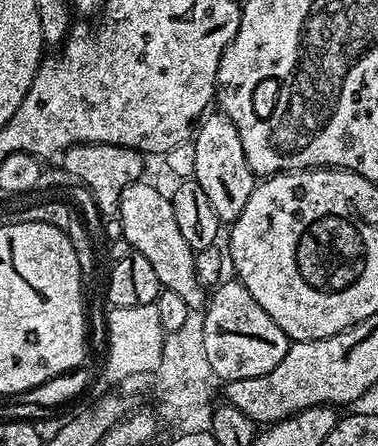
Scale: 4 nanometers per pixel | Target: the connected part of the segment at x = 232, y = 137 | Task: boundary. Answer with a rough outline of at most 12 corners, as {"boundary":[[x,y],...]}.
{"boundary":[[209,112],[194,133],[194,179],[214,215],[242,215],[258,177],[234,123]]}

